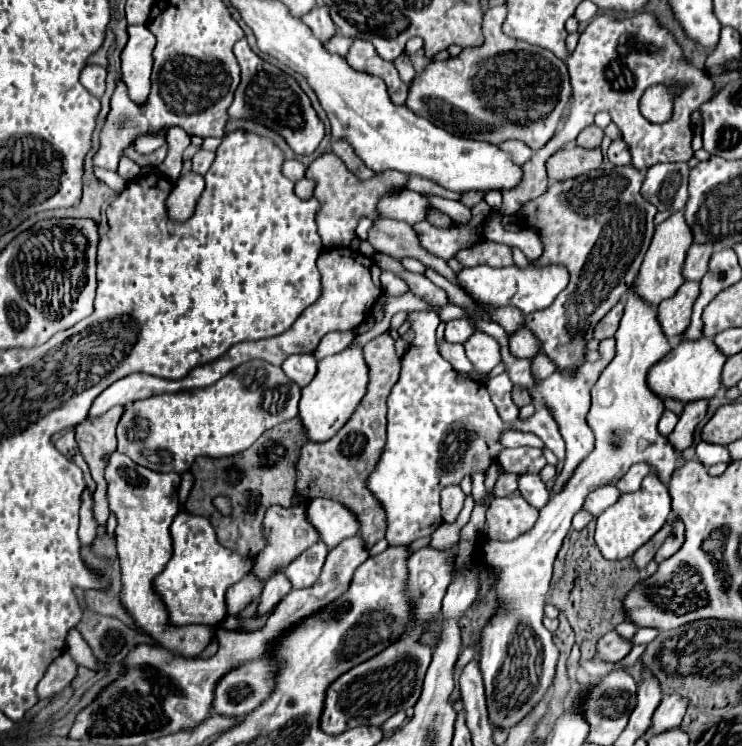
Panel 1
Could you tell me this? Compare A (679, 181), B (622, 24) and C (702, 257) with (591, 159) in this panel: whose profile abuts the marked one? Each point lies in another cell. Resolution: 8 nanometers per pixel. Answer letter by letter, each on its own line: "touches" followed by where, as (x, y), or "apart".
A: apart
B: touches (551, 156)
C: apart

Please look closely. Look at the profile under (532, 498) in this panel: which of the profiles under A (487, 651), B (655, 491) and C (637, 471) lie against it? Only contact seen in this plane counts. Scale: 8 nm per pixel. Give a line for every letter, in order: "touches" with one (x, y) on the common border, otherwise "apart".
A: touches (547, 502)
B: apart
C: apart

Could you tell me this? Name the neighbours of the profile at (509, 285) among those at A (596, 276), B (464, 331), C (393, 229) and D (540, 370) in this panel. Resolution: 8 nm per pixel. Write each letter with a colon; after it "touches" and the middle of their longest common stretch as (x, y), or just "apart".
A: touches (561, 290)
B: apart
C: touches (458, 279)
D: apart

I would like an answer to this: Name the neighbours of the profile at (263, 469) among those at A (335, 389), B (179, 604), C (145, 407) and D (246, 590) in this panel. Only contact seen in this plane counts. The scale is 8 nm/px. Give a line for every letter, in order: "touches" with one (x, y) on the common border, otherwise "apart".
A: touches (303, 425)
B: touches (216, 534)
C: touches (244, 449)
D: apart

